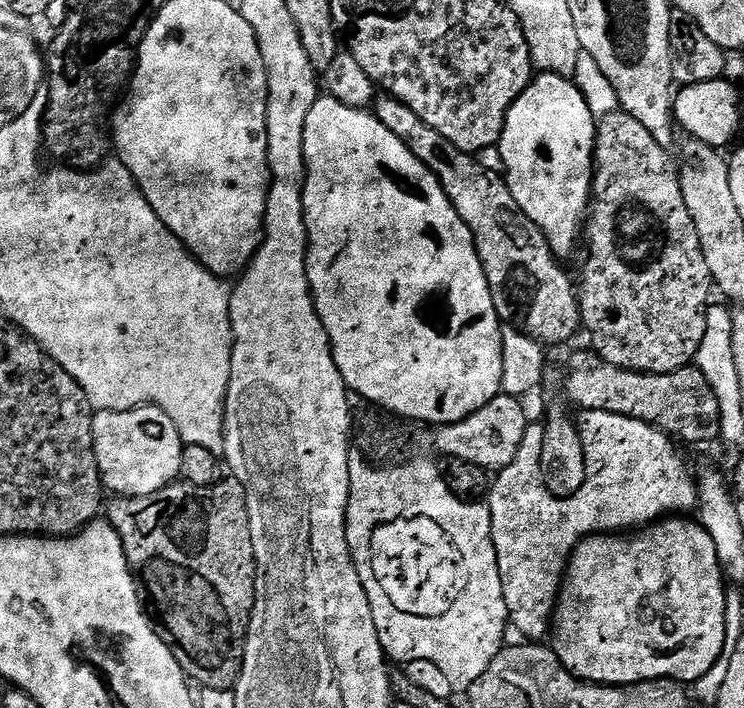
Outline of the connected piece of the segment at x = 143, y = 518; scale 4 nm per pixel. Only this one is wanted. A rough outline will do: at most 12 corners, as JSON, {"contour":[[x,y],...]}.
{"contour":[[242,482],[115,526],[184,675],[235,689],[256,601]]}

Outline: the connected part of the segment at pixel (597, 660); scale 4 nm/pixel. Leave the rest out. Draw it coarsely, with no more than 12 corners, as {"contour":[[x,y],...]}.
{"contour":[[695,519],[587,536],[550,647],[590,684],[700,680],[726,577]]}

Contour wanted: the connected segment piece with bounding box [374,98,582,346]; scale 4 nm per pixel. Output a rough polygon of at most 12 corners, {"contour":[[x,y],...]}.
{"contour":[[400,100],[386,130],[472,231],[501,321],[574,339],[579,299],[507,179]]}

